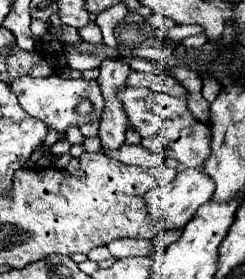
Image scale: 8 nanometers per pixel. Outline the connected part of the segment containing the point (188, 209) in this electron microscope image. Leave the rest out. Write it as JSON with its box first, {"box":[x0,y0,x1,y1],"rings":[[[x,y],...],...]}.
{"box":[144,167,214,231],"rings":[[[196,167],[196,169],[184,169],[184,171],[176,173],[176,177],[168,185],[154,187],[152,191],[146,193],[144,199],[148,205],[150,217],[160,223],[162,231],[168,231],[168,229],[184,227],[194,217],[198,207],[212,197],[212,193],[214,193],[214,183],[210,183],[208,175],[204,175],[204,171],[200,171],[200,167]]]}

